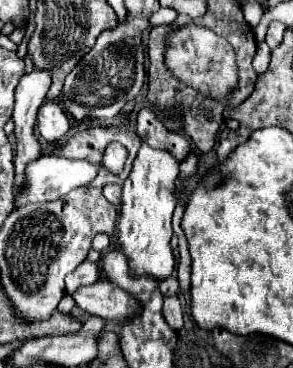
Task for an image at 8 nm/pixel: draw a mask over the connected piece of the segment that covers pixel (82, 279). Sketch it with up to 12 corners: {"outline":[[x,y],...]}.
{"outline":[[84,261],[66,277],[66,293],[102,277],[100,263]]}

